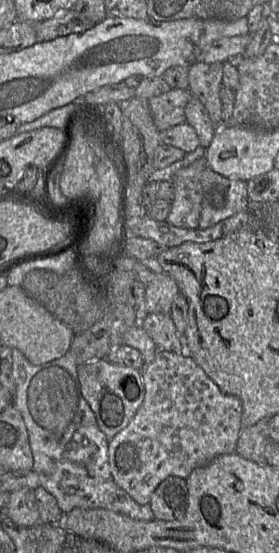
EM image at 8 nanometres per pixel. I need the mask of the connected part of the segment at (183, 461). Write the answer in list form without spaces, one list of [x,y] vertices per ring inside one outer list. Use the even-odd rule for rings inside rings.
[[[158,350],[154,360],[141,370],[145,386],[143,403],[127,427],[108,446],[108,461],[115,483],[135,502],[148,505],[151,495],[169,476],[187,479],[192,471],[220,455],[235,452],[242,430],[242,404],[238,397],[224,394],[205,371],[188,355]]]

